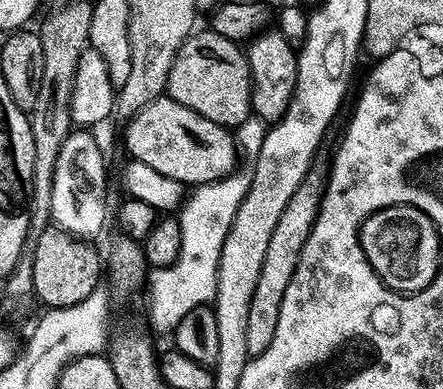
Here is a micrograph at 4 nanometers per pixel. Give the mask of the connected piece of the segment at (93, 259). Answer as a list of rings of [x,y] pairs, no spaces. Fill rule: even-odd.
[[[57,227],[41,228],[39,233],[40,242],[30,249],[35,300],[40,300],[48,309],[69,309],[82,303],[102,281],[102,257],[96,254],[96,245]]]

